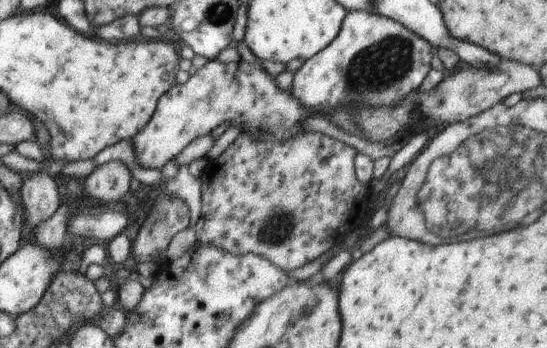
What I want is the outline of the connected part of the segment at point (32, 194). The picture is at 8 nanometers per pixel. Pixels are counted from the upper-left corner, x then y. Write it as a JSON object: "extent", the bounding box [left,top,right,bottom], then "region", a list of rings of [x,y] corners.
{"extent":[19,170,60,229],"region":[[[42,170],[28,174],[23,179],[19,192],[25,209],[25,221],[31,229],[49,219],[60,205],[54,178]]]}

